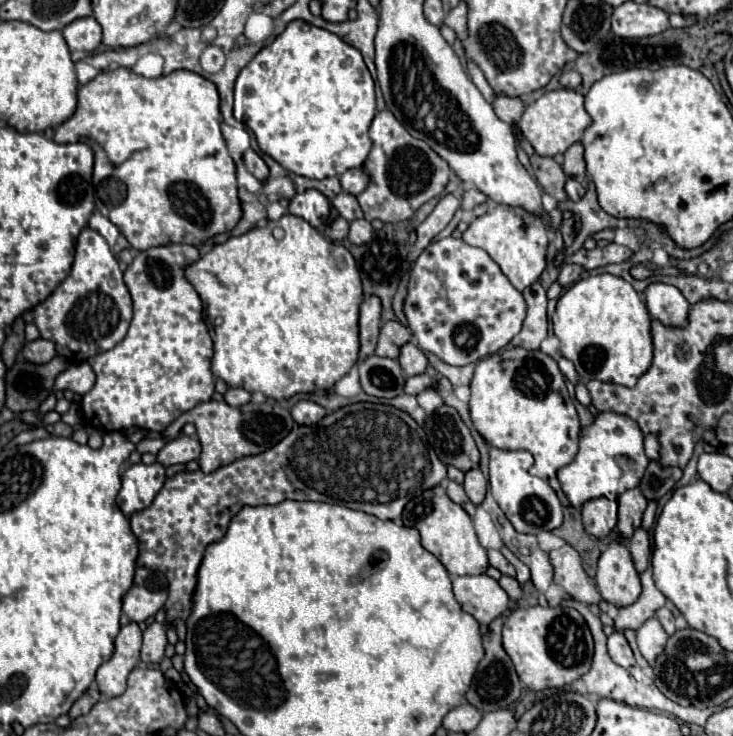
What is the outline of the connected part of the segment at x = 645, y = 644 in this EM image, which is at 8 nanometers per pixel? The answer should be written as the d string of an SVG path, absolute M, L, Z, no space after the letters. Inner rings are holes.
M649 618L637 630L637 646L639 646L639 652L643 654L643 658L647 662L653 662L665 650L667 638L669 636L663 630L663 626L659 626L659 620L657 618Z

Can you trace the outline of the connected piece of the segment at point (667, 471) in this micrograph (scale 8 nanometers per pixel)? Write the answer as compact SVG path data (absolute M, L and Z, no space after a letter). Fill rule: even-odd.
M653 460L653 462L649 462L637 488L647 498L647 502L659 502L667 492L673 490L675 482L681 476L683 476L681 468L665 468L657 460Z

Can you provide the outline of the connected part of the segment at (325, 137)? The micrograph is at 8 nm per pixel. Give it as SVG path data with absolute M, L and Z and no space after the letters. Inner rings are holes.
M293 20L285 30L239 72L235 82L235 116L253 130L261 152L275 158L285 170L305 178L329 178L357 168L371 150L367 134L375 116L375 84L357 48L345 44L329 30Z

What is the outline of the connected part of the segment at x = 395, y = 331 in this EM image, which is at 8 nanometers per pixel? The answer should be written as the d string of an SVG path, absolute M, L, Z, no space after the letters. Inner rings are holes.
M389 320L381 328L375 354L387 356L387 358L397 358L399 356L399 348L403 344L407 344L409 340L411 340L409 328L403 326L401 322L397 322L397 320Z

